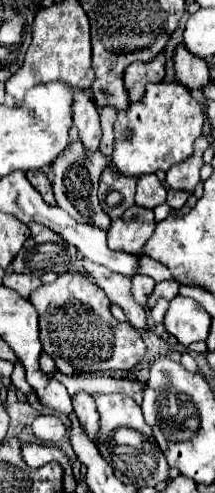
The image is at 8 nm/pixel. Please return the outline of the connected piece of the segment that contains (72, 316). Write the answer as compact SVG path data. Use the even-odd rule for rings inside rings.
M77 272L61 274L53 284L43 284L31 292L29 302L39 314L41 342L59 372L63 374L89 374L97 370L133 370L145 356L145 342L131 324L121 324L113 318L109 298L89 278Z

